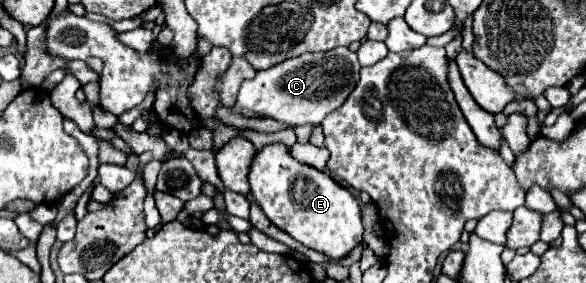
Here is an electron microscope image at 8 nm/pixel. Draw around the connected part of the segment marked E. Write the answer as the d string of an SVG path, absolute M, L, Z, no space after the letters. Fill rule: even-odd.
M271 144L257 152L249 172L249 184L265 216L311 250L341 260L363 240L361 208L353 194L339 186L329 174L291 158L285 144Z

